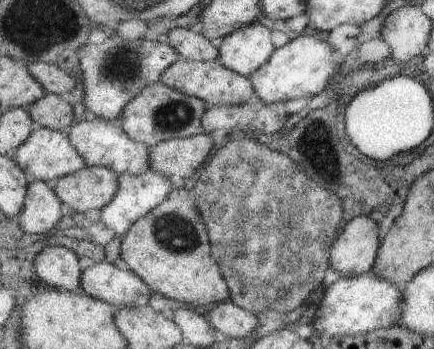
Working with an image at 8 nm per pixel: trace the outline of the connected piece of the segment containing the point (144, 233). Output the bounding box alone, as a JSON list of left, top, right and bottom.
[121,187,232,307]

